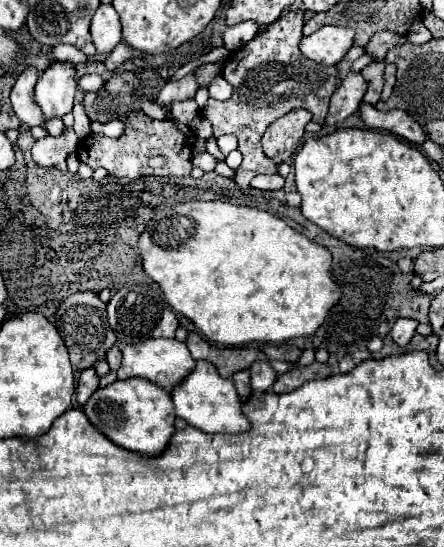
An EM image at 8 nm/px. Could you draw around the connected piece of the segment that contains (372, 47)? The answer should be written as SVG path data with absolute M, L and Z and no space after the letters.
M378 32L376 36L370 38L370 42L364 46L364 52L374 56L376 61L382 61L384 54L396 46L396 44L404 44L406 36L396 36L394 32Z

